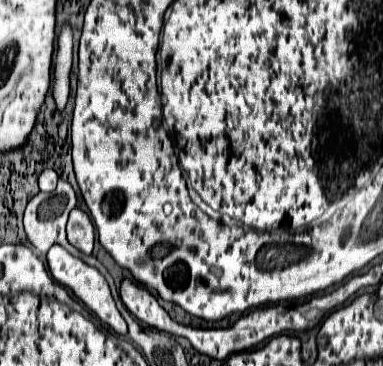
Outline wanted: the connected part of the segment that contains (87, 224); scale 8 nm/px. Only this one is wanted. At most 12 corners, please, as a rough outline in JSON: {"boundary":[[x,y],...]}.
{"boundary":[[73,209],[67,221],[69,243],[91,255],[95,227],[89,215]]}

